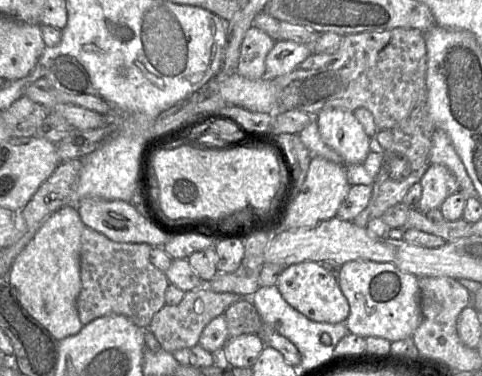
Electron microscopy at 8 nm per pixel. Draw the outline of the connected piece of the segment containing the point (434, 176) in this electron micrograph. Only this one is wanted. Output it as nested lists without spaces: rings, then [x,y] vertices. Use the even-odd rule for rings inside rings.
[[[430,164],[419,183],[422,187],[422,195],[418,210],[422,213],[440,208],[447,197],[460,192],[454,174],[441,164]]]

